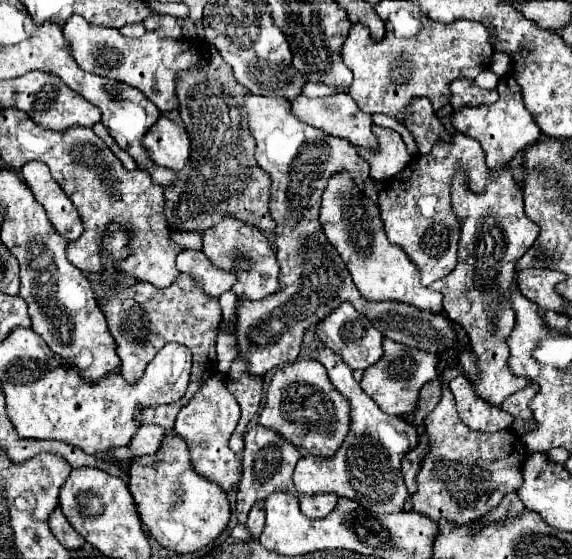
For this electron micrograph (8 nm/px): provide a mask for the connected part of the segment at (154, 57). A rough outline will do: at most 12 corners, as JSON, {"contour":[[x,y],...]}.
{"contour":[[70,16],[62,26],[82,70],[178,108],[178,78],[204,44],[148,30],[128,38]]}

